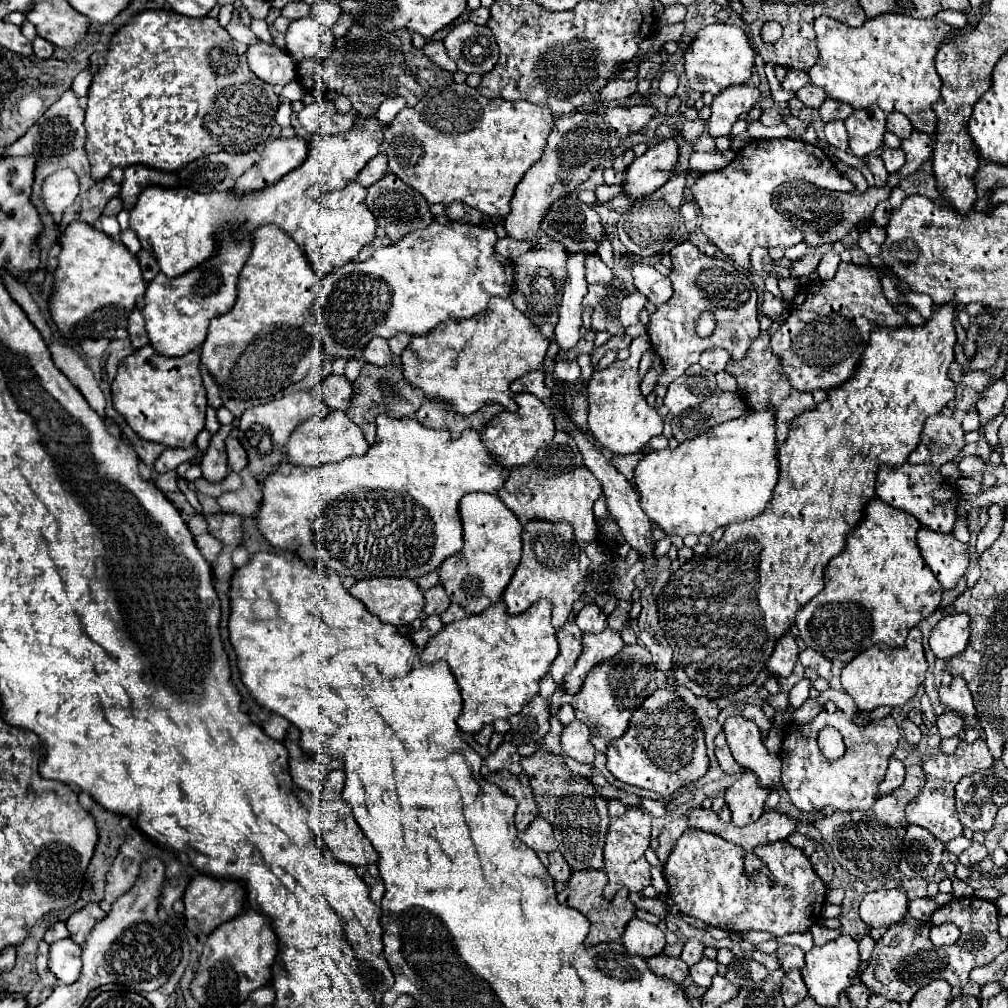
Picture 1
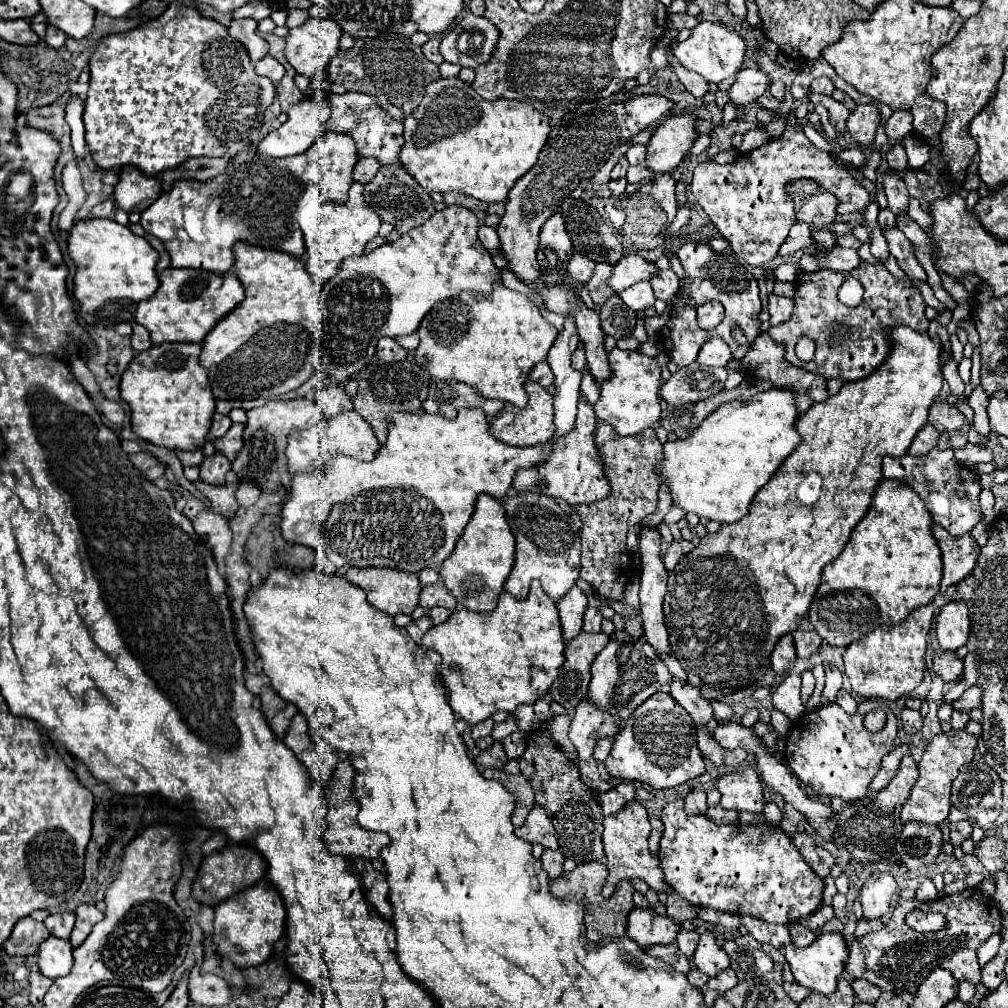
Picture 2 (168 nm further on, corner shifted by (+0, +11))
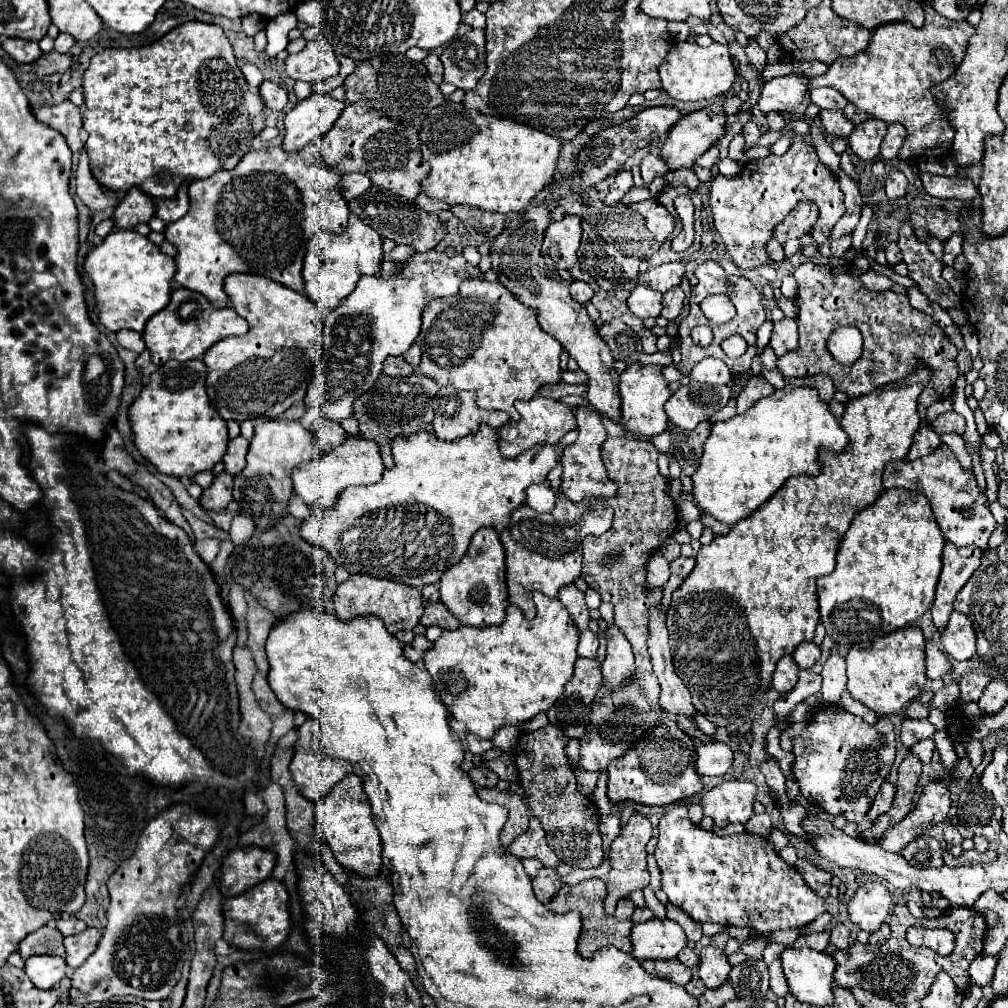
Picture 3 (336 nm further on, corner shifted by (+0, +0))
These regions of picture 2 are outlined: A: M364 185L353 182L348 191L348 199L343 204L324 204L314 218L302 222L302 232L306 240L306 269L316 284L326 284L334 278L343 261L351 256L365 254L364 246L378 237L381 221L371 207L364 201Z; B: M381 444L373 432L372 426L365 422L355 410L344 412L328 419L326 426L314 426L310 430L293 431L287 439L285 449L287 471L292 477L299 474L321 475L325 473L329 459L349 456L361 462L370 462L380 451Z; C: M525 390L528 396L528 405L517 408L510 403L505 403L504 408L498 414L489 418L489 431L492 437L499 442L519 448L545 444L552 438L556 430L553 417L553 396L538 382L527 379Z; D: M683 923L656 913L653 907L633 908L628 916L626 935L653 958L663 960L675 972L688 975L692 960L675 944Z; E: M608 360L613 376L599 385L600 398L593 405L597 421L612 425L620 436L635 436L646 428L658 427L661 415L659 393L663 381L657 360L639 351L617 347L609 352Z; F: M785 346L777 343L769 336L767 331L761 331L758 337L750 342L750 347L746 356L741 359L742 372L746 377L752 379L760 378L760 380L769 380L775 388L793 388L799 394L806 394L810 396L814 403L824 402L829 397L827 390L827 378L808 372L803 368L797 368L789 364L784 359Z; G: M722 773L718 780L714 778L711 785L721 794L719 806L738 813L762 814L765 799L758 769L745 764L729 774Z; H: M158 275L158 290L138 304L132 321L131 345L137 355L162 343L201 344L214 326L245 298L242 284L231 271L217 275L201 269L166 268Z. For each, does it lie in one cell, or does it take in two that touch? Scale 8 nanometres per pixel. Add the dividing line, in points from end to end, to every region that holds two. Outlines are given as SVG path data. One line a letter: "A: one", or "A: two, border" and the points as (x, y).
A: one
B: one
C: one
D: two, border (674, 943), (648, 945), (645, 949)
E: one
F: one
G: one
H: two, border (133, 320), (147, 330), (153, 345)

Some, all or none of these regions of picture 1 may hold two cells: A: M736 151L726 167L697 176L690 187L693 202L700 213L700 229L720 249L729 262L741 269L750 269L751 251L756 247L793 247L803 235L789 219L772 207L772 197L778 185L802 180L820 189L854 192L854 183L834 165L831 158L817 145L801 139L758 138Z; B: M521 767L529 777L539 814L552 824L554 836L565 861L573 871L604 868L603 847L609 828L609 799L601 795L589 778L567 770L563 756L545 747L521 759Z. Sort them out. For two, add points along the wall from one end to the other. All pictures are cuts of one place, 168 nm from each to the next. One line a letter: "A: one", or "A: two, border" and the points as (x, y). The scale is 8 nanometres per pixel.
A: one
B: one

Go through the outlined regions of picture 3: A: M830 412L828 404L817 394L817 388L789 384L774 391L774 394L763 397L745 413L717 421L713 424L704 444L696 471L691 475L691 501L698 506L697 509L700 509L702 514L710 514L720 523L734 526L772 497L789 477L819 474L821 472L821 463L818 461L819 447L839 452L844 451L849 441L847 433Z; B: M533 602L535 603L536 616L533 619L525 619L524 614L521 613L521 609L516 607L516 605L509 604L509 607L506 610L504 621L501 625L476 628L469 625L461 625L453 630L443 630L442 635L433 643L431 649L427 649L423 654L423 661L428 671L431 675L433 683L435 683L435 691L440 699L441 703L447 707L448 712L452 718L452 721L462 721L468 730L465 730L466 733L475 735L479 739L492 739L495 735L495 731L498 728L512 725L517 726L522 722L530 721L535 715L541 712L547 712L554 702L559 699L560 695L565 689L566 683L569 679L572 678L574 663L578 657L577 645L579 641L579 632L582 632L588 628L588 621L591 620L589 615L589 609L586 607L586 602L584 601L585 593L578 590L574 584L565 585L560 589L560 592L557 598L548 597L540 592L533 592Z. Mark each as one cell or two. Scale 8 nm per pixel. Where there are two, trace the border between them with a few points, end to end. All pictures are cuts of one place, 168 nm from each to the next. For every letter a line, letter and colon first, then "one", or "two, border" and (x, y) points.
A: one
B: two, border (557, 598), (569, 614), (573, 625), (579, 631)

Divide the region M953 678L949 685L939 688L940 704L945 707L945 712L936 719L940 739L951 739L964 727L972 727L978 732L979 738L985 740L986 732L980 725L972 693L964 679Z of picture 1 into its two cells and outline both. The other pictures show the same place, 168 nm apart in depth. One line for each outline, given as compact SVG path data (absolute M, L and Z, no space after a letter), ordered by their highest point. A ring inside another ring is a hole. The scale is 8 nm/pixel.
M956 677L953 678L954 679L952 679L949 685L945 687L940 686L940 704L942 704L945 709L956 711L956 714L960 714L965 727L976 729L980 736L979 738L985 740L986 732L984 732L984 729L982 729L982 726L980 725L972 693L968 690L964 679Z
M945 709L945 712L937 718L936 728L938 728L938 735L942 740L957 736L957 733L965 727L963 719L960 714L956 714L956 711Z

